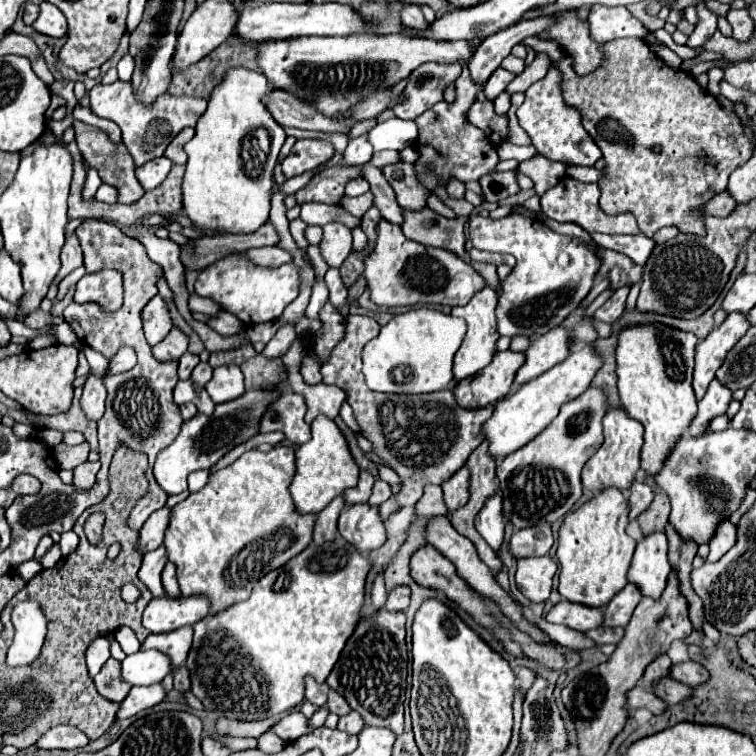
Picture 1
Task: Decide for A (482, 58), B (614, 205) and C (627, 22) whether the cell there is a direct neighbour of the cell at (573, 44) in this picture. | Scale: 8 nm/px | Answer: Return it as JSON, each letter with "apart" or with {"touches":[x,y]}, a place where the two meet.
{"A":{"touches":[550,26]},"B":{"touches":[589,72]},"C":{"touches":[589,34]}}

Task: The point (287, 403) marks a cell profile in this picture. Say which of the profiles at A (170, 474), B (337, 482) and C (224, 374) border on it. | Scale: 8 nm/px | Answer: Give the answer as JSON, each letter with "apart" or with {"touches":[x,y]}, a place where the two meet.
{"A":{"touches":[267,408]},"B":{"touches":[307,440]},"C":"apart"}

